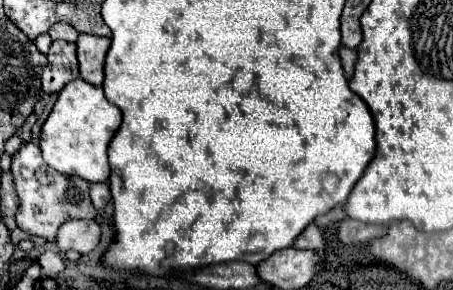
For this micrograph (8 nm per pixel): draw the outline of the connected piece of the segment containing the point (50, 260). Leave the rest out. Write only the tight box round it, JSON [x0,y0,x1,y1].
[39,251,65,273]

